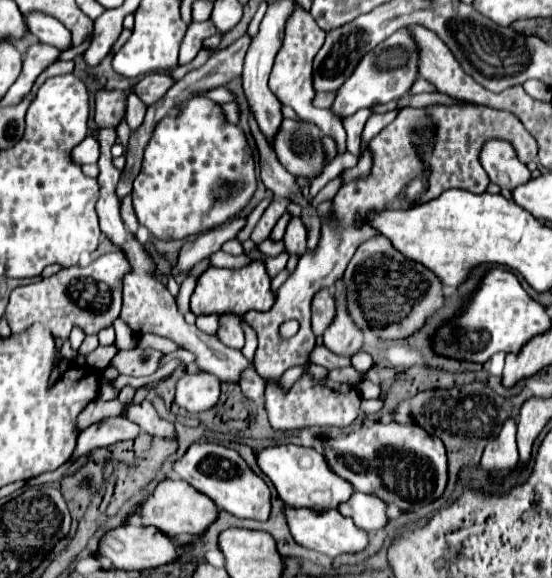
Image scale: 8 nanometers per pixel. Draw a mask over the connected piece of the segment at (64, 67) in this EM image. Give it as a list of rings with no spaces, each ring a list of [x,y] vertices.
[[[56,61],[54,65],[50,65],[42,75],[40,75],[40,79],[38,79],[38,83],[32,87],[34,89],[34,93],[38,91],[38,87],[48,79],[48,77],[54,77],[54,75],[62,75],[62,74],[68,74],[72,73],[74,70],[74,61]]]

